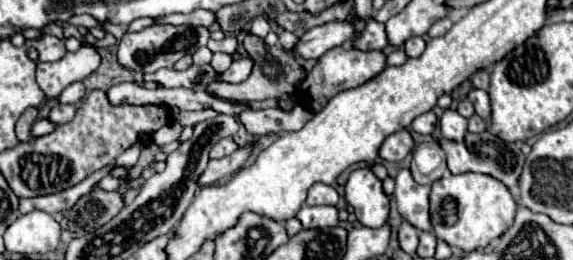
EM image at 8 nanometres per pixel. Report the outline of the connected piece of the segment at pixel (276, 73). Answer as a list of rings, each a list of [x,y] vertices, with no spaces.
[[[249,34],[243,40],[245,50],[249,52],[251,58],[255,58],[255,70],[251,72],[251,78],[247,78],[247,82],[239,82],[239,84],[225,84],[220,82],[218,74],[209,82],[205,90],[211,96],[223,98],[223,100],[237,100],[237,102],[253,102],[253,100],[265,100],[265,98],[281,98],[283,94],[291,94],[297,90],[299,82],[305,78],[305,70],[303,66],[285,50],[281,50],[281,46],[265,46],[261,38]]]

